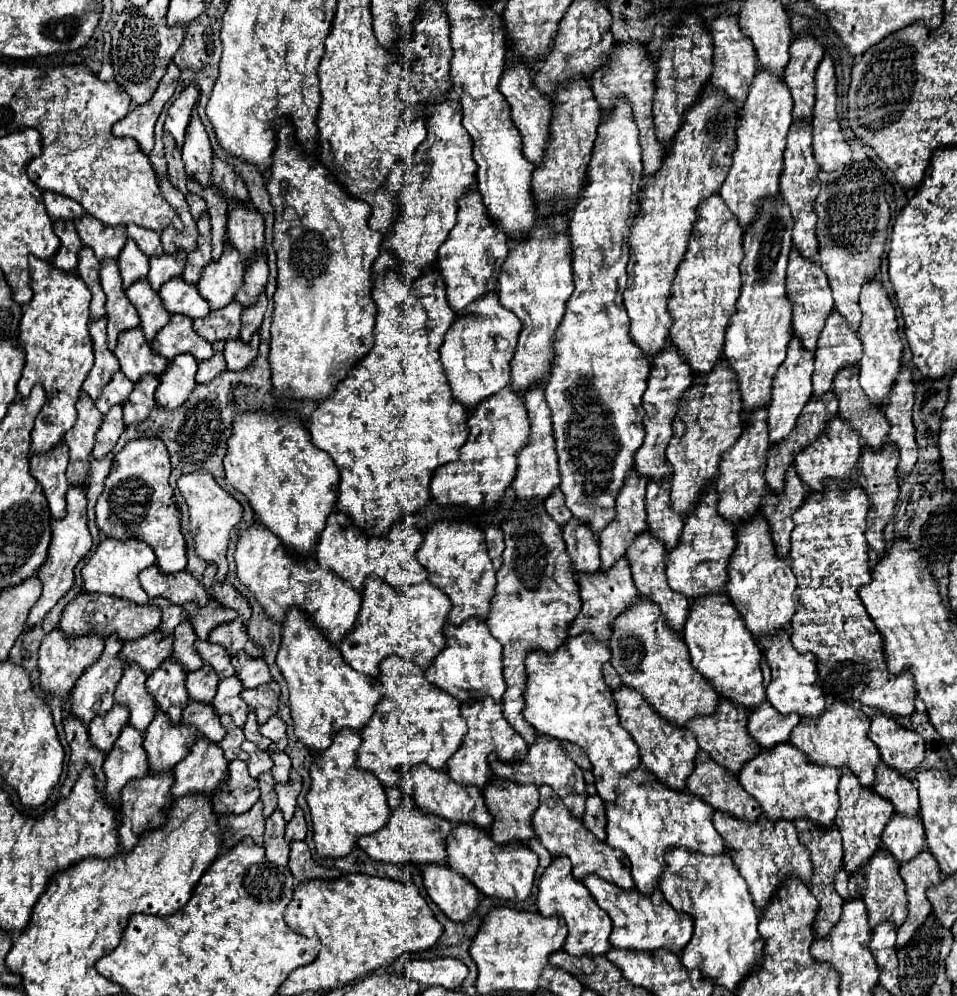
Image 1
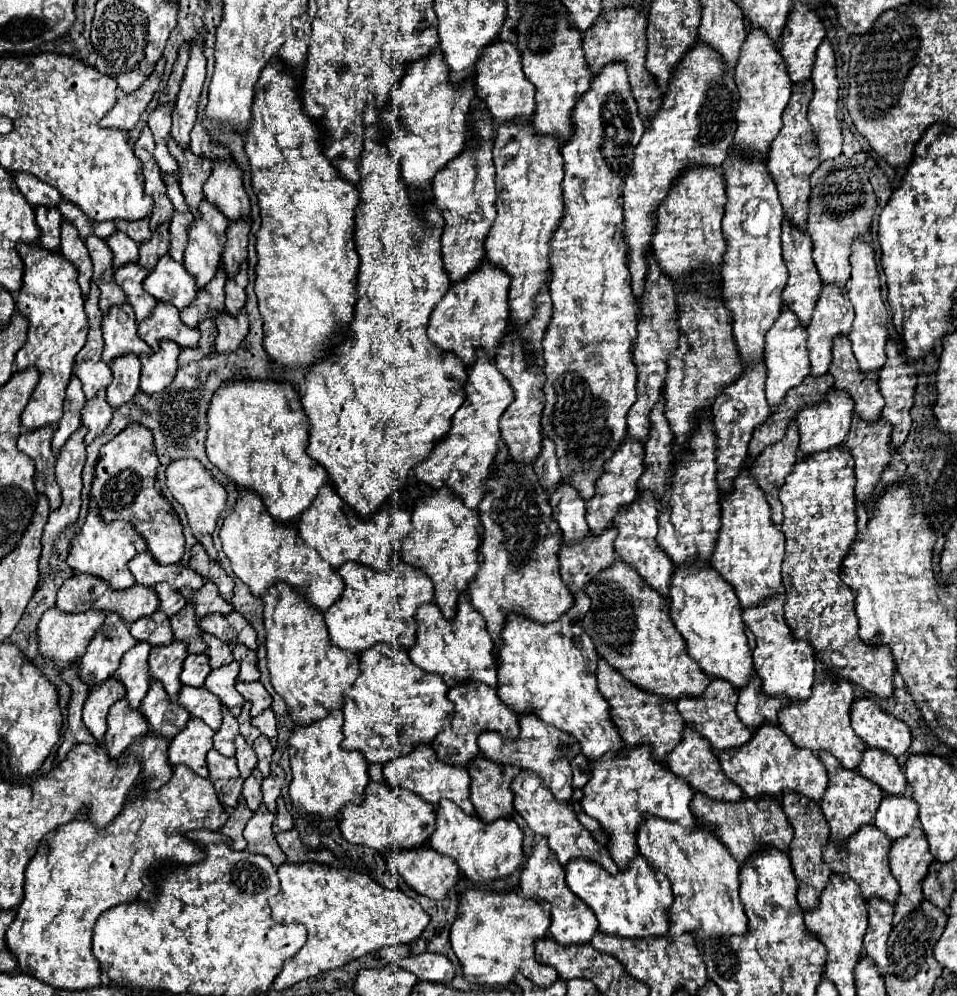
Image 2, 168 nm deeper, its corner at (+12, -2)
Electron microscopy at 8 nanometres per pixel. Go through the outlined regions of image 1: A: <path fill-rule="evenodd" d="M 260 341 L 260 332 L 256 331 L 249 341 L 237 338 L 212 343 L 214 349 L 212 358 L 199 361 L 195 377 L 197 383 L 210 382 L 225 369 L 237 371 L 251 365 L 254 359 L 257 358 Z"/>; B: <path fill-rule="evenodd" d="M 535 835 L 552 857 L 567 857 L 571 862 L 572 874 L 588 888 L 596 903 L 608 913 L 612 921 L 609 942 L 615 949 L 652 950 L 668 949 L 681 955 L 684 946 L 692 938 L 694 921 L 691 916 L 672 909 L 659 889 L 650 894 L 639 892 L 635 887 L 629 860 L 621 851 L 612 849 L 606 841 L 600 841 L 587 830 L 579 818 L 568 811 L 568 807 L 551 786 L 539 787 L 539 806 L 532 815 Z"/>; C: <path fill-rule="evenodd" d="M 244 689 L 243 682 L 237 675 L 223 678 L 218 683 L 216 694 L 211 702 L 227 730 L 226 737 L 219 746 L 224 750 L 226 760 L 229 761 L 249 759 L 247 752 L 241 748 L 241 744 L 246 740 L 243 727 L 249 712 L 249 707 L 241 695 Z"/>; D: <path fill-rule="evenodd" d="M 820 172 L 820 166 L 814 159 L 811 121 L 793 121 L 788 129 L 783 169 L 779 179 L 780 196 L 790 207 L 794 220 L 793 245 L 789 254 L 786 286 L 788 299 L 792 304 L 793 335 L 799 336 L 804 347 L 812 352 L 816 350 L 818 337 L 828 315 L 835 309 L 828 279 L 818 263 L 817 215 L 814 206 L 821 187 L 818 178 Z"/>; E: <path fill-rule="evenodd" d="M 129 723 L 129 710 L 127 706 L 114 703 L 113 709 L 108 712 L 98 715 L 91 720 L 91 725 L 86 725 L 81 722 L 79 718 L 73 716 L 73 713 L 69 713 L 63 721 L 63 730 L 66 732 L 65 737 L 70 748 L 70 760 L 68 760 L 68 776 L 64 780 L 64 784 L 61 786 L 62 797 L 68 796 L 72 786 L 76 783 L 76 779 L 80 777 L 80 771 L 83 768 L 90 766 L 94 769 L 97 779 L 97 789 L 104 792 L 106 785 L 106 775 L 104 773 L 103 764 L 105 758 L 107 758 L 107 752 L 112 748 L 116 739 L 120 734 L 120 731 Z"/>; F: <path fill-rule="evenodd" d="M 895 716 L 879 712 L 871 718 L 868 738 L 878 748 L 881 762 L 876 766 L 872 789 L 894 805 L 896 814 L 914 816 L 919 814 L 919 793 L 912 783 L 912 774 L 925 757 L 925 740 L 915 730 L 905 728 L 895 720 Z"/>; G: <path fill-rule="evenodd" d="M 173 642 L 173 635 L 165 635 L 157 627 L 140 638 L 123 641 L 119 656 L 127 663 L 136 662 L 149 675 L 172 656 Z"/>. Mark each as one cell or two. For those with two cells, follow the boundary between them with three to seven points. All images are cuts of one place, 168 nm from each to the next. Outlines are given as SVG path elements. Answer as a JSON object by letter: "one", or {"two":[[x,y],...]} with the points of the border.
{"A":{"two":[[226,341],[222,352],[227,368]]},"B":{"two":[[581,881],[586,875],[595,873],[620,887],[635,887]]},"C":{"two":[[220,715],[227,713],[238,726],[242,727]]},"D":{"two":[[793,245],[803,257],[817,262]]},"E":{"two":[[87,725],[89,739],[106,753]]},"F":{"two":[[881,761],[895,768],[909,775]]},"G":"one"}

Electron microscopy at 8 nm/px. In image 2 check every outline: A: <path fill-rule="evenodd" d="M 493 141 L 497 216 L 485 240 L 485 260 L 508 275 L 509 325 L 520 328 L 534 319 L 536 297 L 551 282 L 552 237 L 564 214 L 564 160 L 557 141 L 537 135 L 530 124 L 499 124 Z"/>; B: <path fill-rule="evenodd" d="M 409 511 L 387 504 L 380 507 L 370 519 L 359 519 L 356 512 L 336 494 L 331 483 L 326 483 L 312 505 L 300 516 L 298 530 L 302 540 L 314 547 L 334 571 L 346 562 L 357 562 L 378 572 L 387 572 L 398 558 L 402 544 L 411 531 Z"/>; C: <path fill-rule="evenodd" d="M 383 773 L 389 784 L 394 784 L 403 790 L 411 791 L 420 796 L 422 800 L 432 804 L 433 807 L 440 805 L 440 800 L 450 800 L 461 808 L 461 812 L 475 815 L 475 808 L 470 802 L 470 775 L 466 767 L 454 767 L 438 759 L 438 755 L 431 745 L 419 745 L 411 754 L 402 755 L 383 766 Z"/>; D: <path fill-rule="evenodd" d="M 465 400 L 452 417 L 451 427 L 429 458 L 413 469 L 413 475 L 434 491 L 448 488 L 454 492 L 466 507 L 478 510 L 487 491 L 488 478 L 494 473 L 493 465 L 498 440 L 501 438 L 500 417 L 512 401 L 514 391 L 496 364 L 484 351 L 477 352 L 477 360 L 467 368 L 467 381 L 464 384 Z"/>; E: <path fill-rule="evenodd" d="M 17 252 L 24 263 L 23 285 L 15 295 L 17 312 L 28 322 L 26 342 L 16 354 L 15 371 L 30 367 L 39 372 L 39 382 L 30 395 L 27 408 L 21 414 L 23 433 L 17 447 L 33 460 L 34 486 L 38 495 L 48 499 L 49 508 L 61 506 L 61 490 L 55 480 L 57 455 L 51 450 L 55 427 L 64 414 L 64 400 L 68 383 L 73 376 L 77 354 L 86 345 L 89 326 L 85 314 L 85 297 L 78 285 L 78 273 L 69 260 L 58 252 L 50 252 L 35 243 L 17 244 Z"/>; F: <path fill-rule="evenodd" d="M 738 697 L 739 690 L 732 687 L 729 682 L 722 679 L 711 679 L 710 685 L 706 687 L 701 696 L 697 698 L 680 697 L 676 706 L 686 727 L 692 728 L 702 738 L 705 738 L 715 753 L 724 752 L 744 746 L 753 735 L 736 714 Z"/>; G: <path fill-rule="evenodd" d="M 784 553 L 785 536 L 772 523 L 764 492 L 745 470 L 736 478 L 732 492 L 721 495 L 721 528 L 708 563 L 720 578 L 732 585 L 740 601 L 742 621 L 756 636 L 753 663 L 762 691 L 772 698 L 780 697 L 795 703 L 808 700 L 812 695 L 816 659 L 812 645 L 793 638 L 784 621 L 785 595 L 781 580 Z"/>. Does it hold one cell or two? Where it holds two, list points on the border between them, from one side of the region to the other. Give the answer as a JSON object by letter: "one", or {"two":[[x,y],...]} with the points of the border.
{"A":"one","B":"one","C":"one","D":"one","E":{"two":[[54,427],[48,425],[23,431]]},"F":"one","G":{"two":[[782,592],[780,591],[772,597],[766,598],[760,603],[747,607],[742,611]]}}

